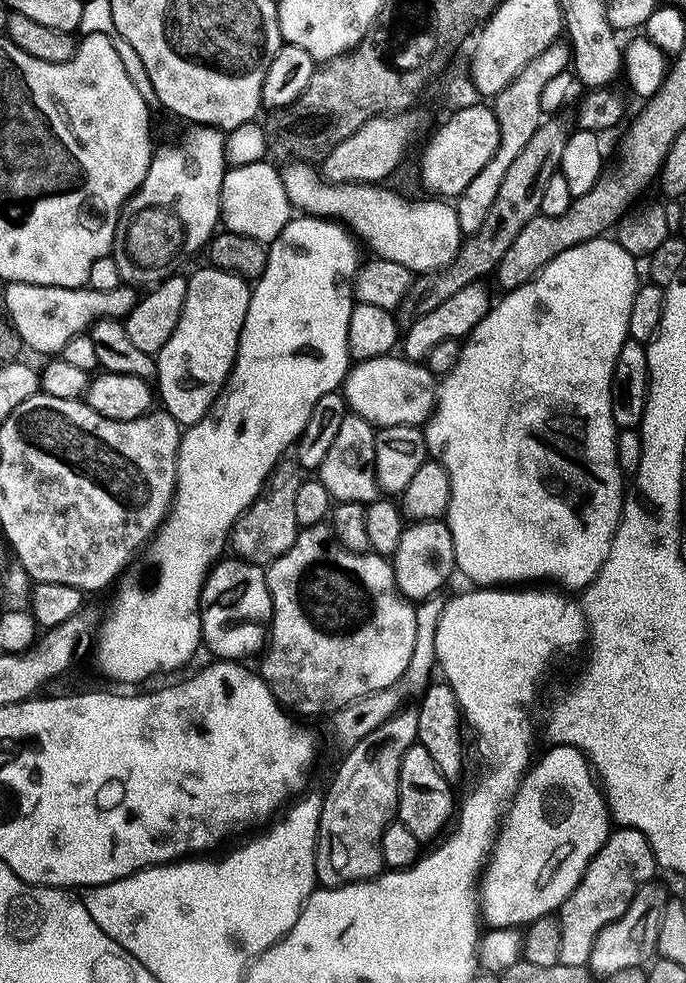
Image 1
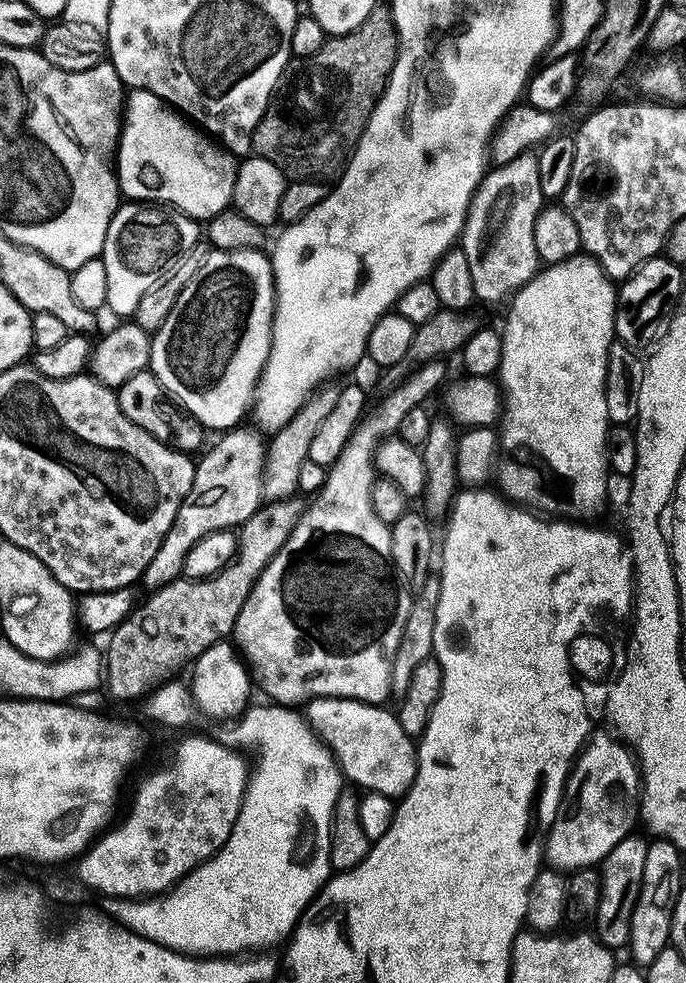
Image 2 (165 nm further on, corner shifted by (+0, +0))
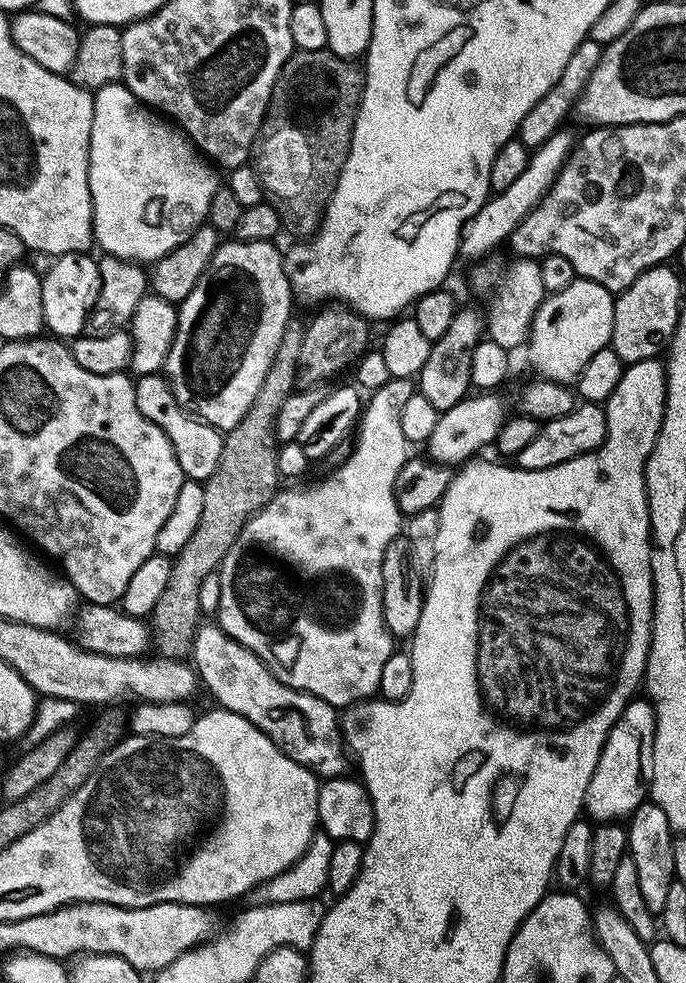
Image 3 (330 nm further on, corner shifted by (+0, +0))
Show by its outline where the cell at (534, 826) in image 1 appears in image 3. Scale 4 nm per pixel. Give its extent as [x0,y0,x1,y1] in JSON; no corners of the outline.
[584,698,656,825]

